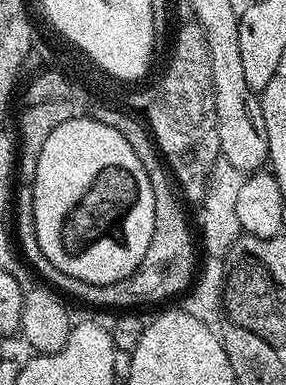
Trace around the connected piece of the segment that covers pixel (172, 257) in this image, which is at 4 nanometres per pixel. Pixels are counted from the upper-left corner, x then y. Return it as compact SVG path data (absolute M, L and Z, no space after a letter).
M165 167L143 168L149 177L149 185L153 185L155 198L153 241L149 241L149 250L146 251L145 257L141 257L141 265L137 265L131 280L126 282L125 288L127 287L129 294L136 295L139 299L171 299L174 295L182 296L192 286L193 276L197 271L197 266L195 267L197 239L193 234L188 212L187 215L183 212L184 204L180 196L176 192L176 196L171 192L173 183Z

